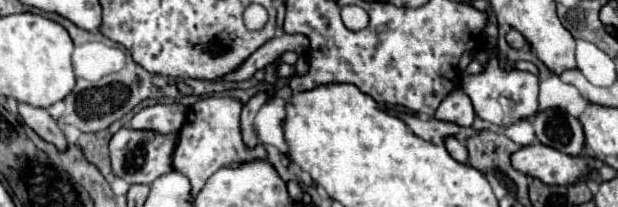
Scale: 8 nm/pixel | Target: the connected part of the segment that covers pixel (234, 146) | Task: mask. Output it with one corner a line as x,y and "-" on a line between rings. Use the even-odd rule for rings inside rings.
202,97
198,99
186,115
186,123
178,133
178,143
174,151
174,169
182,171
194,191
200,191
210,175
222,167
222,163
240,163
246,159
264,159
266,149
264,145
246,147
240,133
240,111
242,103
234,97

